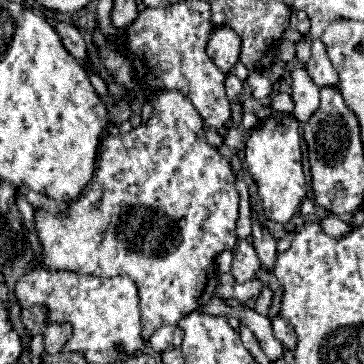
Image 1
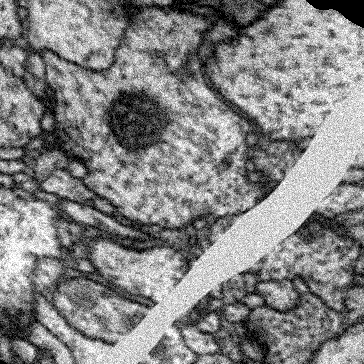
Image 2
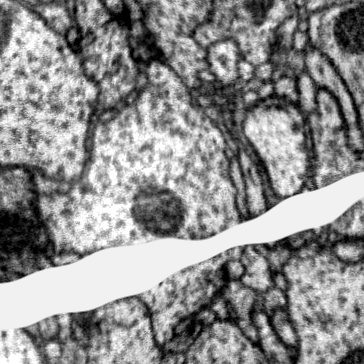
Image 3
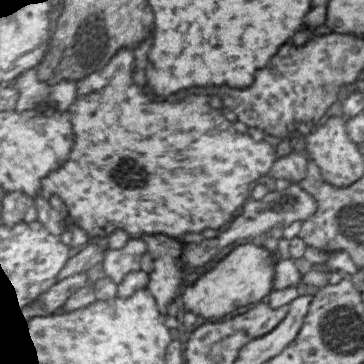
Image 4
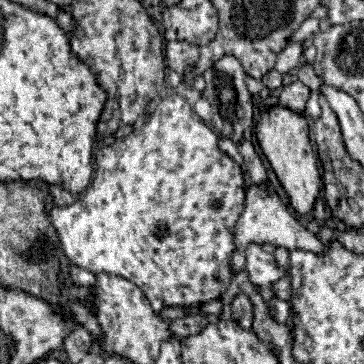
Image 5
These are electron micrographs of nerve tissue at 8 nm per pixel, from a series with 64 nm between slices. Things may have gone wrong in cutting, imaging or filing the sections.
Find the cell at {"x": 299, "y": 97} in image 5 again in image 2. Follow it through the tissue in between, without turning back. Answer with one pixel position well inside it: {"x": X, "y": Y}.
{"x": 210, "y": 324}

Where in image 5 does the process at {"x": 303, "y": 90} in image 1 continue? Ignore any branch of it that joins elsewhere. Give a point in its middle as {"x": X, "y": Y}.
{"x": 313, "y": 110}

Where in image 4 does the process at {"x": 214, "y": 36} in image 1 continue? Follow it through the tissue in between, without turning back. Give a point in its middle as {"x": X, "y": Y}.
{"x": 293, "y": 205}

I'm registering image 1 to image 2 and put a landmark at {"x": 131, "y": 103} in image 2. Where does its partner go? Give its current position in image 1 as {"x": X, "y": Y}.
{"x": 147, "y": 240}

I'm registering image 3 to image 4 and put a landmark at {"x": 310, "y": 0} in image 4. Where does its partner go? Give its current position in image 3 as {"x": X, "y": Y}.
{"x": 34, "y": 17}

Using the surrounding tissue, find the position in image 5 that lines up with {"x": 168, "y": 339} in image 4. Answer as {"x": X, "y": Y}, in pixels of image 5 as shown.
{"x": 336, "y": 241}

